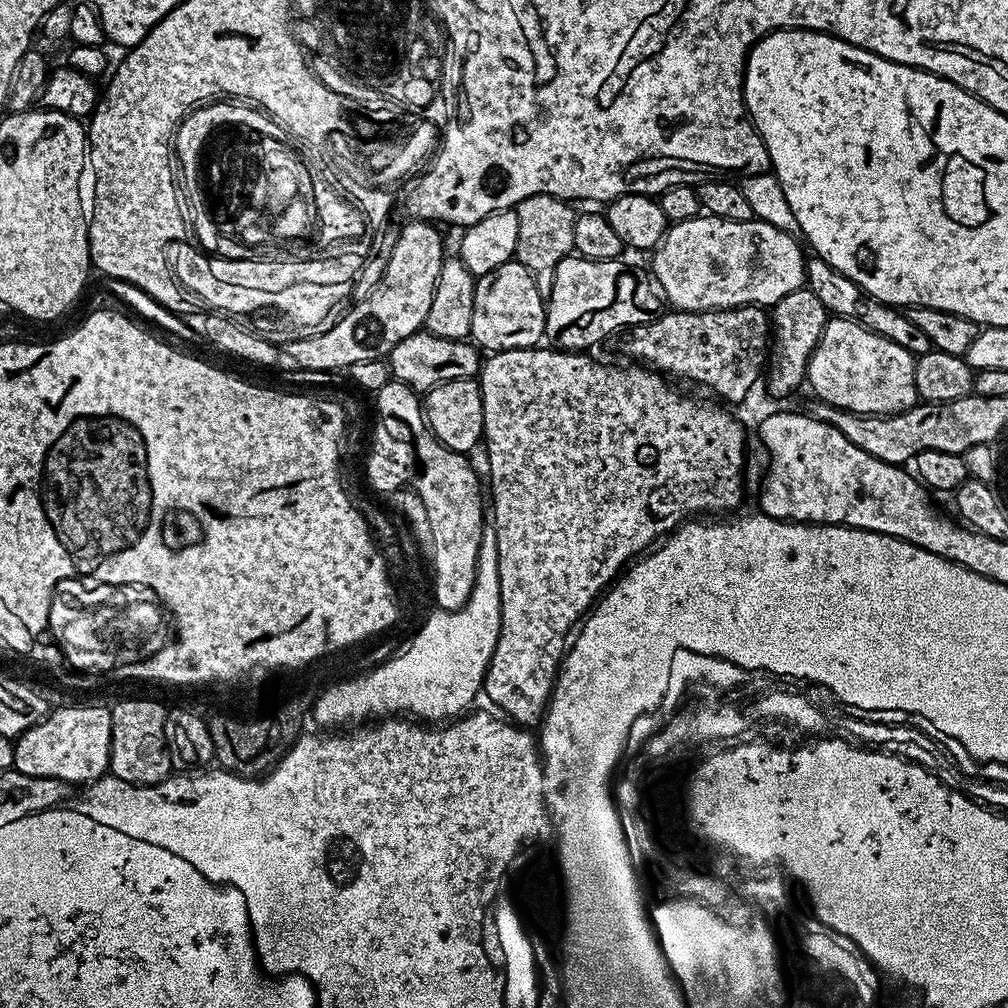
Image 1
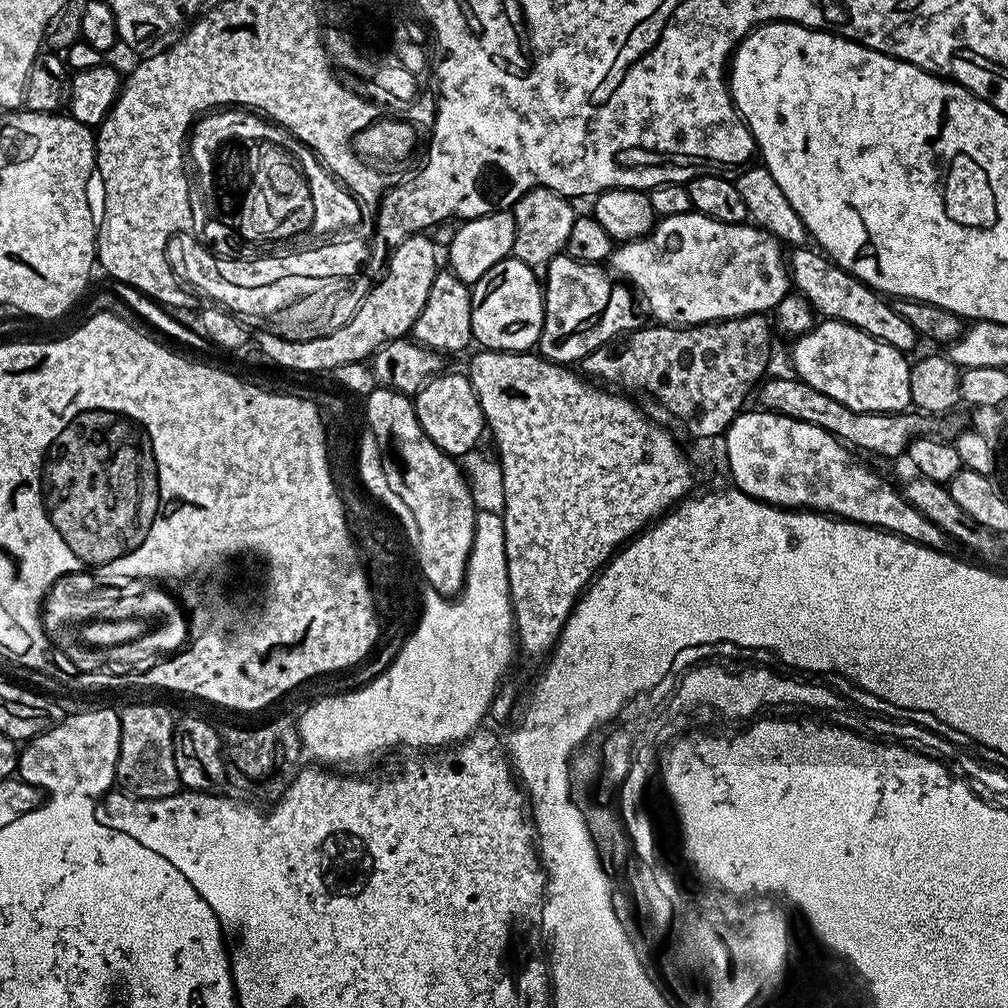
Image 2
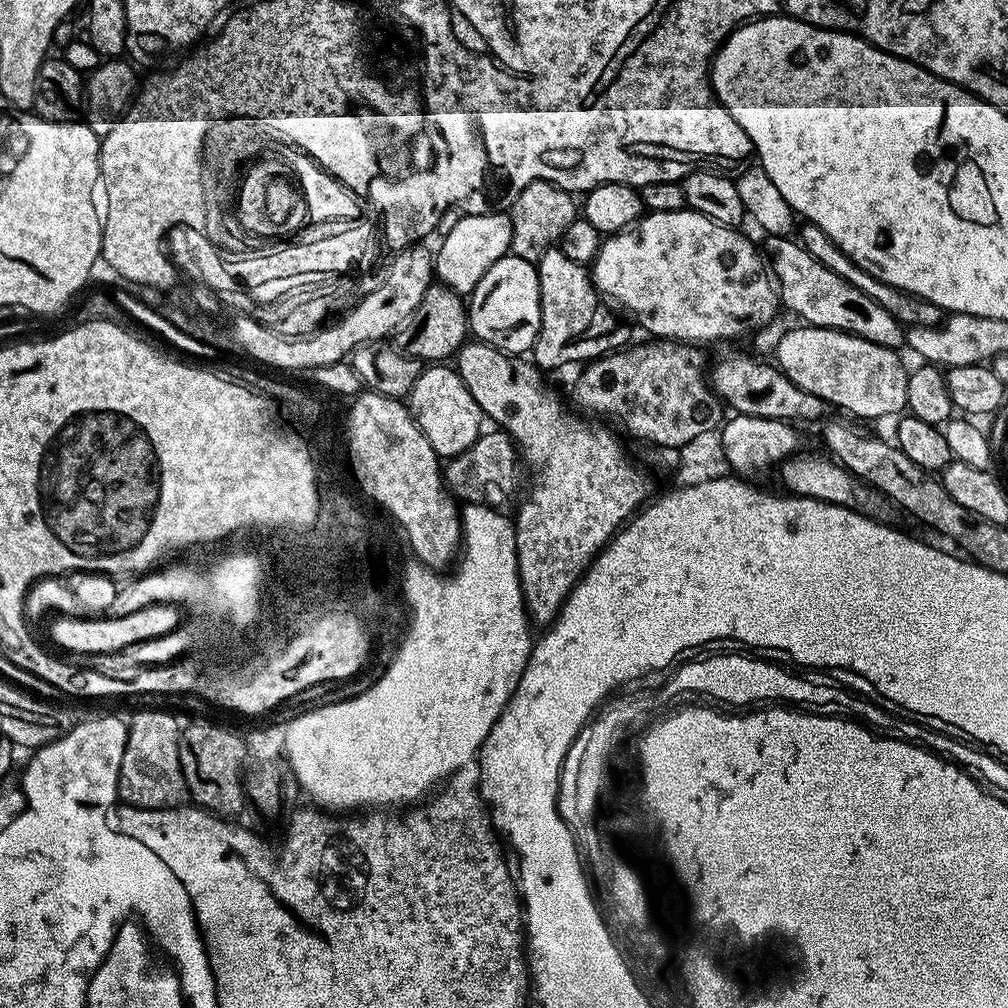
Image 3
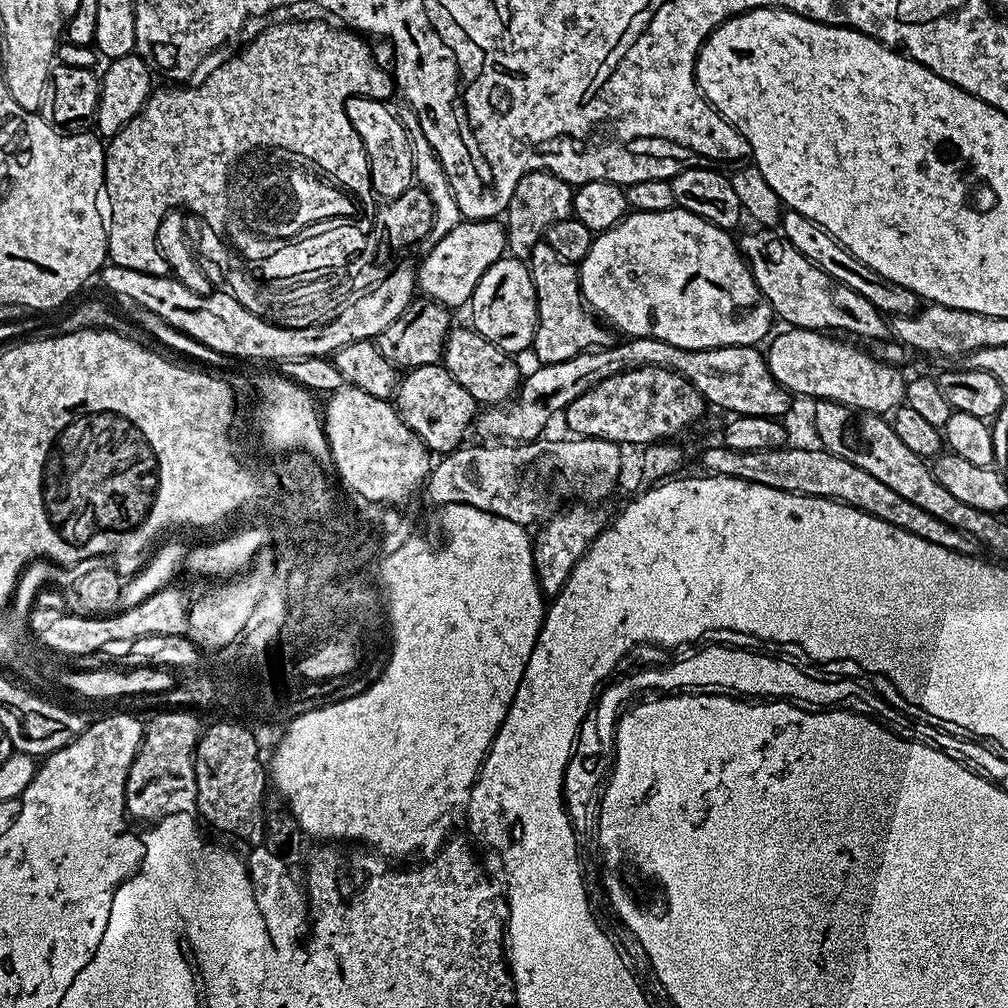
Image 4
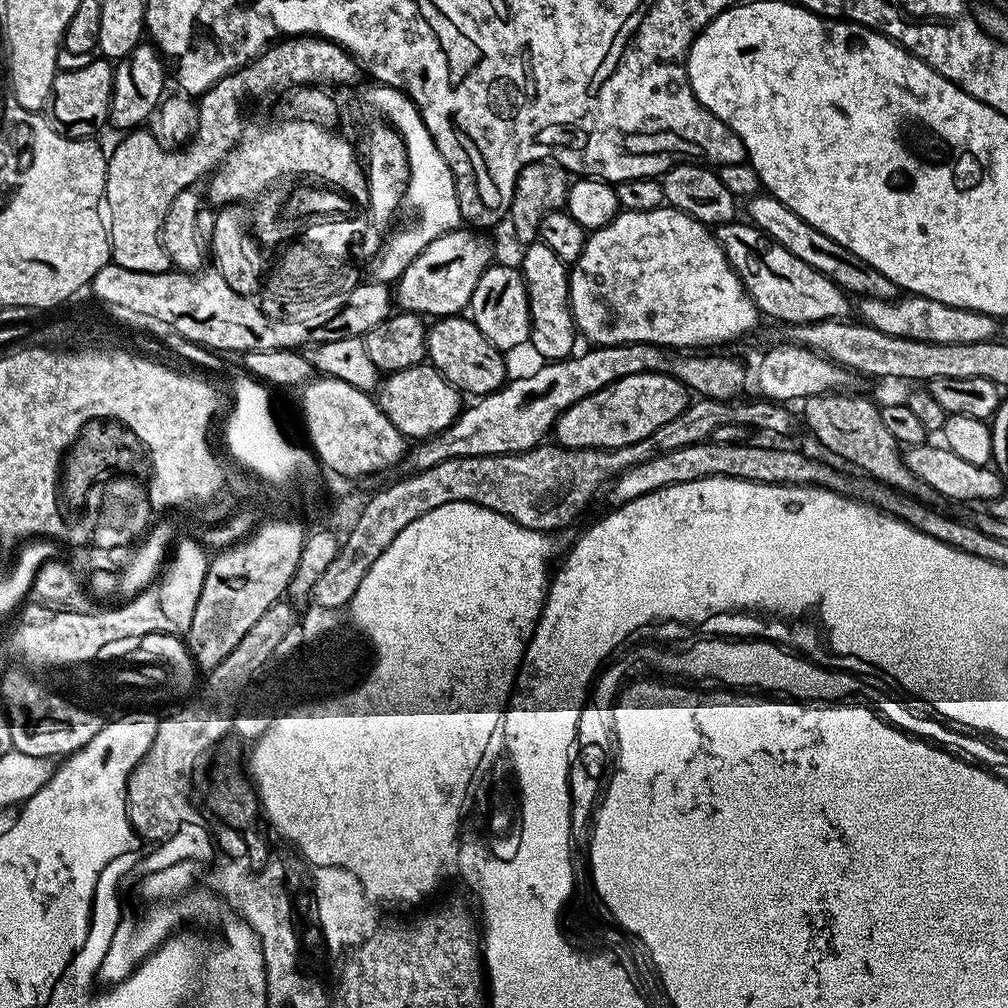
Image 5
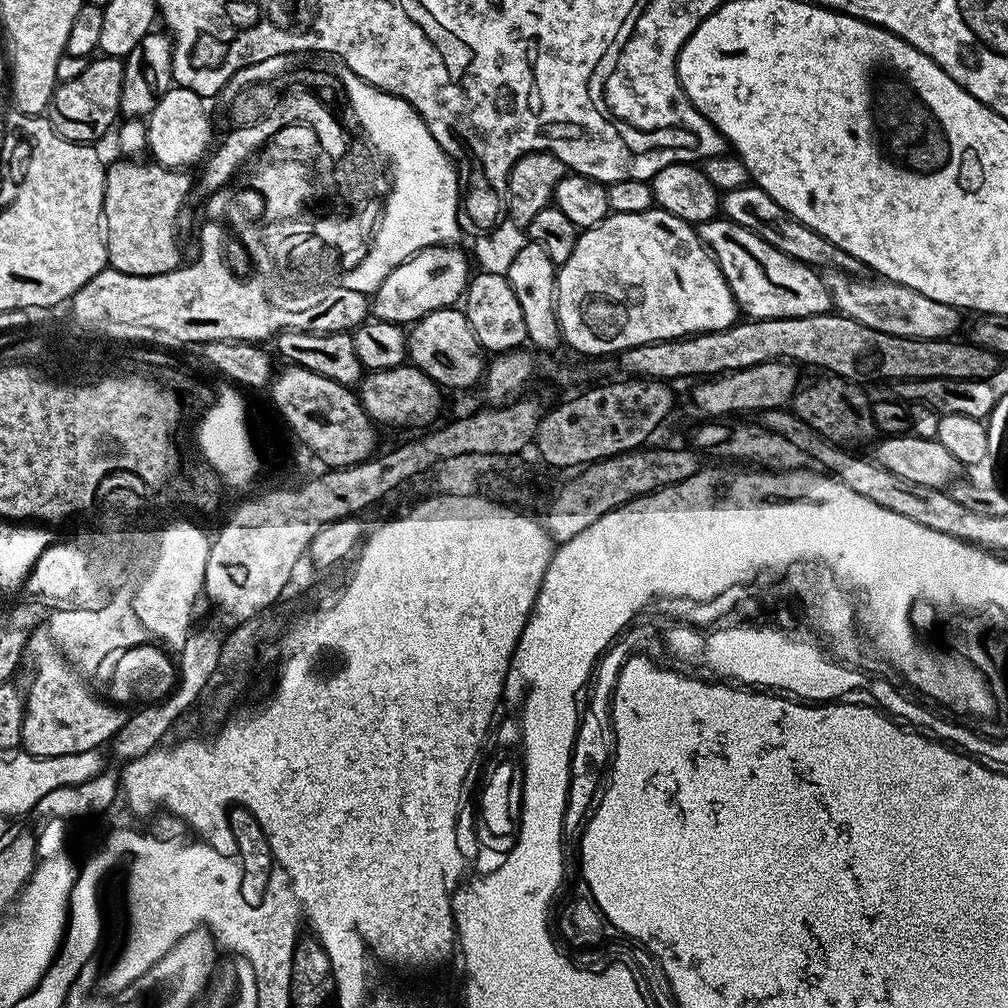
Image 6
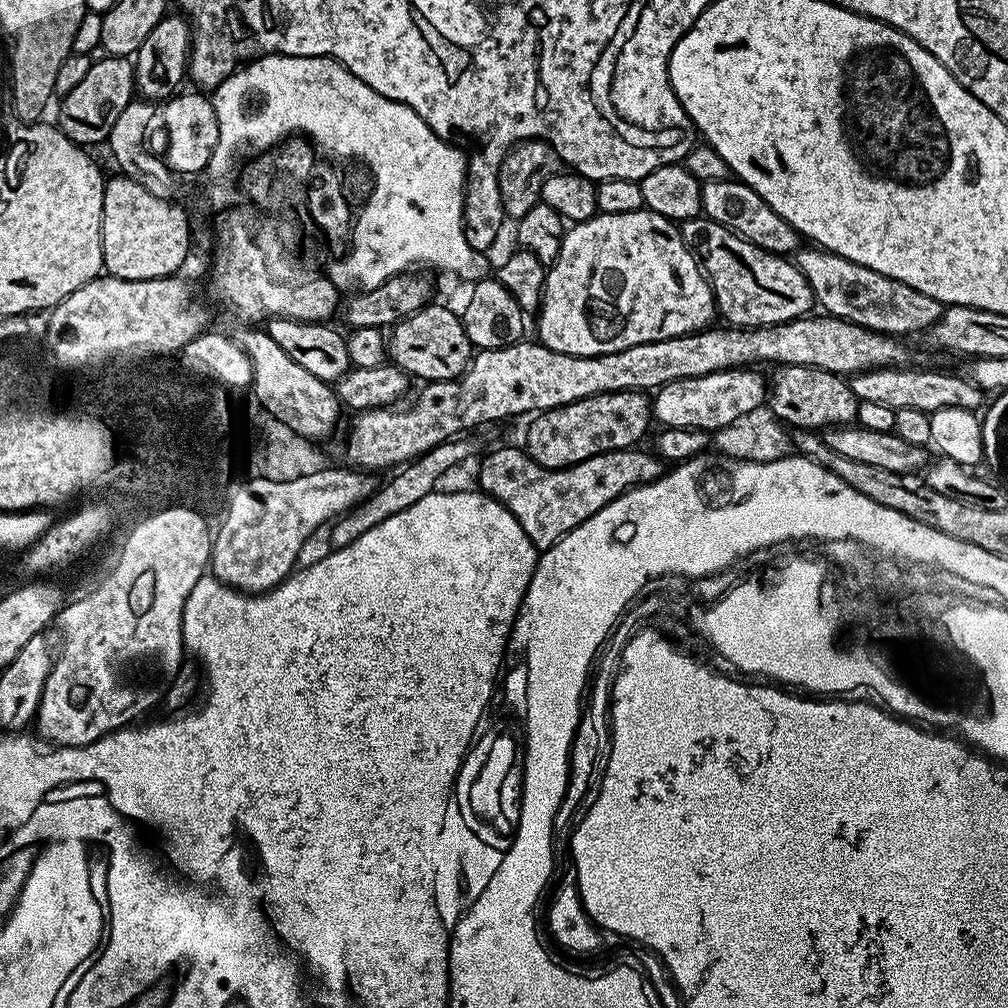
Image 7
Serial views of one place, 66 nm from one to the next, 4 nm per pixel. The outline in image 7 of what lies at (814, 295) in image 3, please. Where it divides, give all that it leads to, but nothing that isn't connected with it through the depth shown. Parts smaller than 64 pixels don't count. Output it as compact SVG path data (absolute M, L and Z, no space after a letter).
M707 218L685 220L679 225L684 241L691 246L704 269L704 274L712 285L712 295L716 298L716 311L725 316L729 325L738 328L761 328L764 324L785 324L787 320L799 320L813 311L812 287L806 282L802 270L791 259L775 256L773 252L762 250L750 241L744 240L726 226L716 224Z

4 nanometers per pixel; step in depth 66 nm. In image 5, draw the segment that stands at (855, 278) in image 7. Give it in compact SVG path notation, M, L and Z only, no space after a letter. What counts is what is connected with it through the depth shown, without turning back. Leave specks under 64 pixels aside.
M904 294L894 300L863 298L859 301L858 312L859 308L859 319L874 330L882 330L882 334L894 334L898 338L914 338L918 342L982 342L997 335L997 317L978 310L950 306L925 296Z

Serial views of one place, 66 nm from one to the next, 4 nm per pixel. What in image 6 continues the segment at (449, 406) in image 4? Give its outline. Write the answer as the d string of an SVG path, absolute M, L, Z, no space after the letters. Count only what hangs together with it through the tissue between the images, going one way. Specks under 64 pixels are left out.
M405 362L377 372L365 371L360 377L358 385L358 399L371 419L380 426L383 424L397 424L398 427L404 428L407 424L424 424L436 412L436 407L440 404L440 395L442 389L440 385L435 384L425 372L418 370L415 364Z

